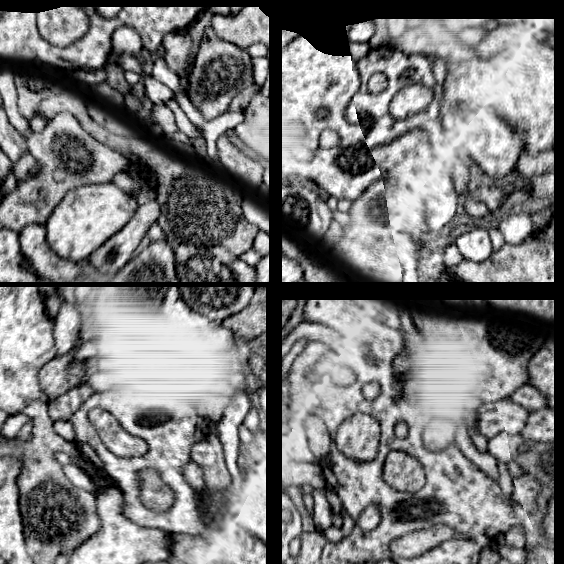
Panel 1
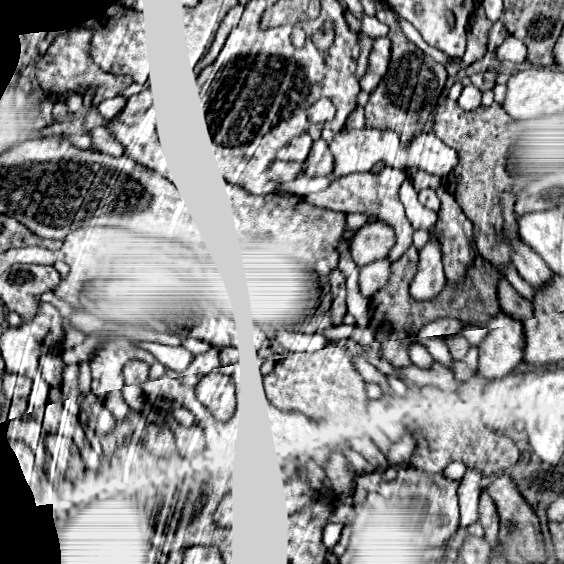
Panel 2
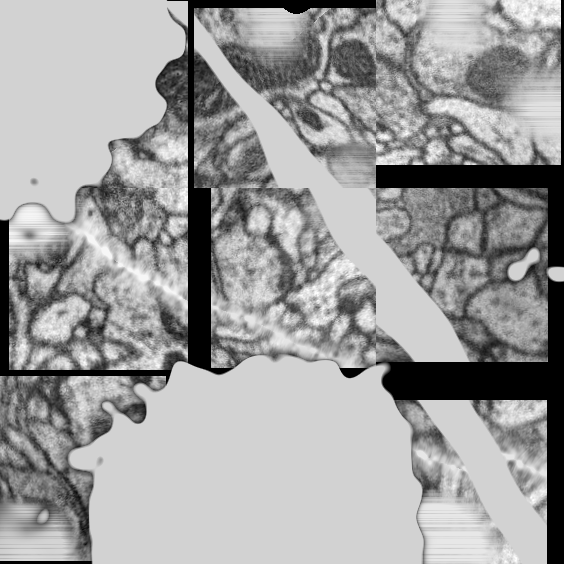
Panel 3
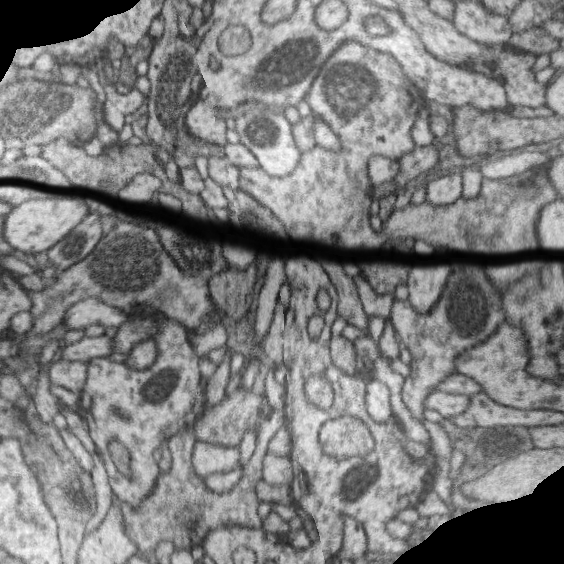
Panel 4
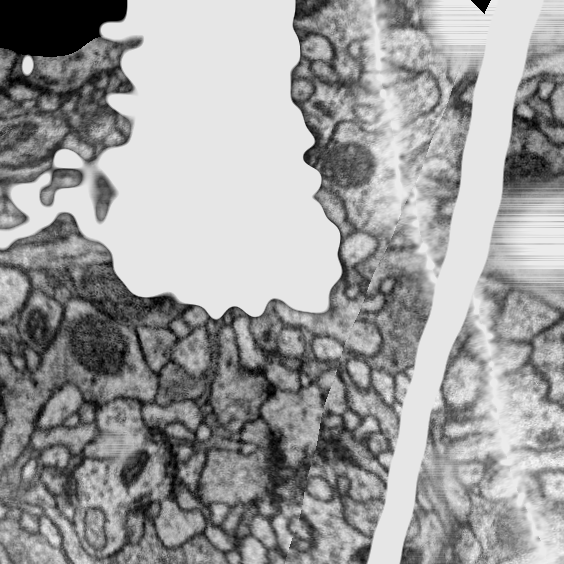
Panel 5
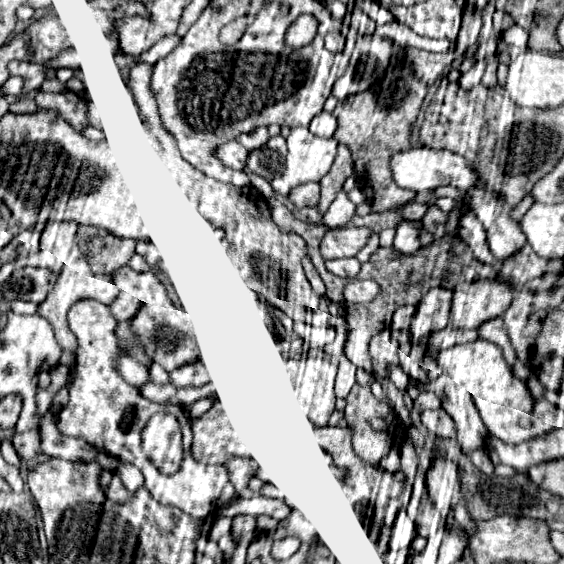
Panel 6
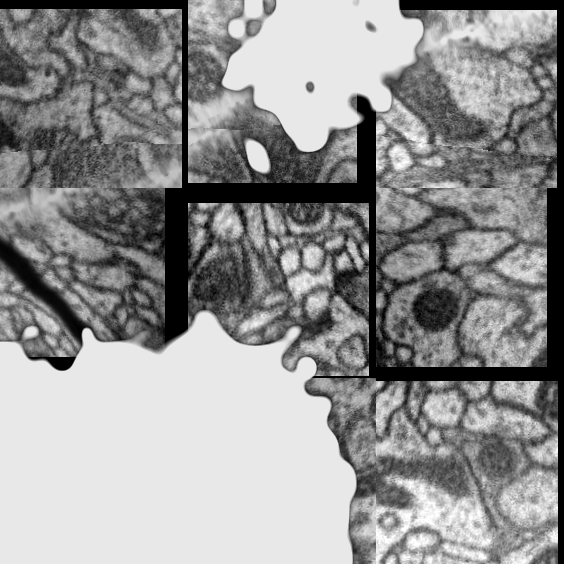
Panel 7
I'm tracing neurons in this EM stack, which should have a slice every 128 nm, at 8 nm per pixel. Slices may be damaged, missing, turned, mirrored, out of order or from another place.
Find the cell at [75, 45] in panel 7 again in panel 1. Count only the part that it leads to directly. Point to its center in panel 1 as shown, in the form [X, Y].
[197, 207]

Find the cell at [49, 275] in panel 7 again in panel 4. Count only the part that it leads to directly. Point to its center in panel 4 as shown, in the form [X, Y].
[90, 347]

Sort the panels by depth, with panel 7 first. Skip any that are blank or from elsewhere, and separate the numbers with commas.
7, 1, 4, 5, 3, 6, 2

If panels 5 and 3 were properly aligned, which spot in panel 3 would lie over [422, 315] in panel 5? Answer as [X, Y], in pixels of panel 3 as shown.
[441, 200]

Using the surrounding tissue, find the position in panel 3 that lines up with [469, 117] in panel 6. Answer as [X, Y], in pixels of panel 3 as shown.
[452, 54]

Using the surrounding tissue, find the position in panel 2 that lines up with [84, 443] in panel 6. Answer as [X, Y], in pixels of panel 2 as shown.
[153, 399]

